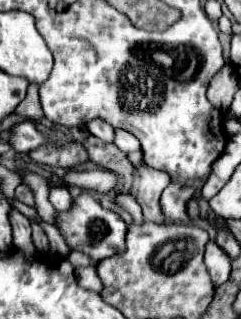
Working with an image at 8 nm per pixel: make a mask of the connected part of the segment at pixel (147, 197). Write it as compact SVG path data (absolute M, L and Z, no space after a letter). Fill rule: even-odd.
M141 163L133 171L133 185L129 193L137 199L137 203L143 207L145 221L153 223L165 223L165 217L161 217L159 197L163 189L171 183L171 177L165 171L153 169L147 163Z

